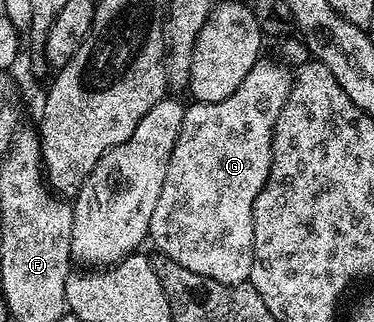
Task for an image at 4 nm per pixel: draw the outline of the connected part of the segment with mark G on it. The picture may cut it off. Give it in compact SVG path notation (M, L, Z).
M267 56L260 57L253 68L249 68L249 76L237 84L237 92L216 102L192 101L191 106L184 109L181 132L169 156L165 184L161 184L161 197L153 208L150 245L155 245L154 249L169 260L181 264L181 268L189 268L189 272L209 276L209 280L217 280L221 284L238 286L246 283L251 276L253 204L269 174L275 121L277 116L281 116L281 108L285 106L293 81L292 67L279 62L270 62Z

